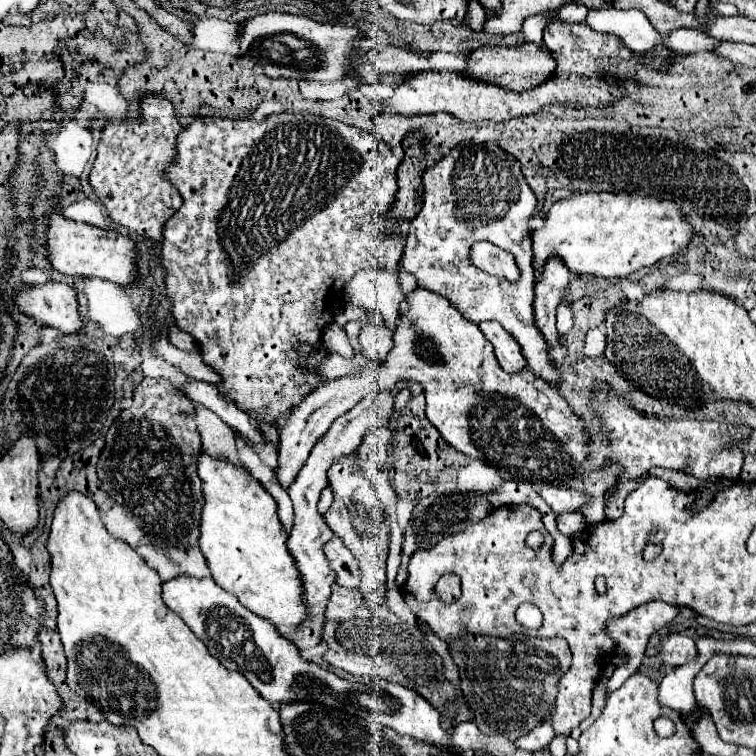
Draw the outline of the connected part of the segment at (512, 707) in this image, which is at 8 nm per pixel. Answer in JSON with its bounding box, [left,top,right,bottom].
[448,634,570,740]

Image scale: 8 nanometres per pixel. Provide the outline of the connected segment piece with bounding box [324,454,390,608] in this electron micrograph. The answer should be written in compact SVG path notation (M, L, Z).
M350 454L344 460L338 460L330 468L328 486L334 490L334 502L324 516L326 516L328 526L334 530L334 534L342 538L346 548L360 562L360 572L362 572L360 592L364 596L364 602L370 608L378 608L378 606L386 606L386 558L388 558L390 534L388 534L388 526L386 526L380 500L376 492L372 490L370 480L356 474L354 460L356 460L356 454Z

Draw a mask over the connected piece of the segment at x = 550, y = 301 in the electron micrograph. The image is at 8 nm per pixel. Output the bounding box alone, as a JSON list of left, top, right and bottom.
[534,260,572,346]

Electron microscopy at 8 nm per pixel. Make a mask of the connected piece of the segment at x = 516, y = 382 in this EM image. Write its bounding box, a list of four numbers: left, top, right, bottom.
[370,288,590,486]

